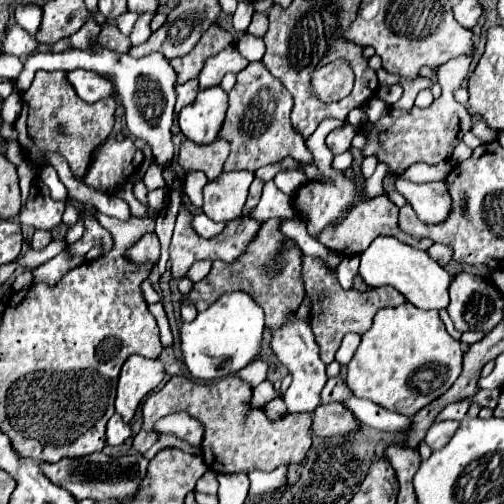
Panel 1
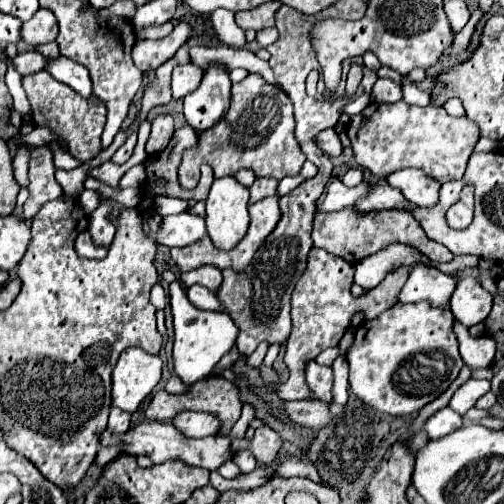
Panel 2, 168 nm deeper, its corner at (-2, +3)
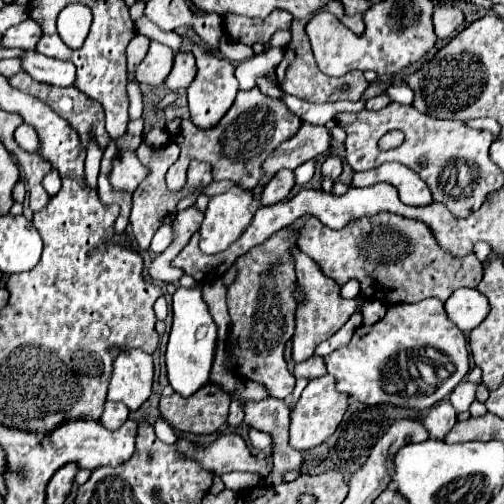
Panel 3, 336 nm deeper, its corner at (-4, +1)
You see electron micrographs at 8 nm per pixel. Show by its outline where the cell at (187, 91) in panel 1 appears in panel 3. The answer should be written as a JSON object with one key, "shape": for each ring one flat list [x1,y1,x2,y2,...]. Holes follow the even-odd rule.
{"shape":[[189,51,177,53,175,55,175,63,173,63,173,71,171,71,169,79,165,81,165,85,171,91,181,91,181,89,187,89,193,83,195,75,197,75,195,57]]}

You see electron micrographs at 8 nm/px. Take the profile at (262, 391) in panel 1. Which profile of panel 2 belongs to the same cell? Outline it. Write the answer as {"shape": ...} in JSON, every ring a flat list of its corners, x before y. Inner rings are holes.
{"shape":[[243,405,243,411,241,411,241,417,239,421,233,425,233,429,227,433,227,435,211,435,211,437,203,437,203,439,189,439,185,437,181,431,175,429,175,425,171,423,157,423,157,421,143,421,135,427,131,427,125,435,115,435,111,433,109,429,101,431,99,433,99,443,105,445,105,447,111,447,111,445,121,445,121,453,123,455,133,455,133,457,139,457,139,455,145,455,149,457,153,463,165,463,165,461,173,461,173,459,179,459,179,461,185,461,185,465,193,465,193,467,203,467,207,471,215,471,219,469,225,461,229,461,233,457,233,451,231,451,231,443,235,439,241,439,247,431,247,423,253,419,253,407,251,405]]}

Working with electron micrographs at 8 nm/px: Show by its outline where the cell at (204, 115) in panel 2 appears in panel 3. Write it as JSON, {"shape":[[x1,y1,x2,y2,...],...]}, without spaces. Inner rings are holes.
{"shape":[[203,43,193,45,193,55,195,55,199,71,197,71,195,81,187,89,191,121,201,129,209,129,209,127,215,127,223,119,223,115,229,111,229,107,235,101,235,95,239,91,237,79,235,79,235,65,231,61,227,61,227,59,215,57]]}

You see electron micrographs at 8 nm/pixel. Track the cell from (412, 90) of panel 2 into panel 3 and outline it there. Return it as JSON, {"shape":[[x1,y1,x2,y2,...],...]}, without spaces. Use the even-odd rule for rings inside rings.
{"shape":[[391,85,387,89,387,95,391,97,391,101,399,101,403,105,413,105,413,89,409,85]]}

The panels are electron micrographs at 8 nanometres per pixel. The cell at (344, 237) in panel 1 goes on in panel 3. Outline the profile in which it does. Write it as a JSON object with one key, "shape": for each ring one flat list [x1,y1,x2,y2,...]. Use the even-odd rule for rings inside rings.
{"shape":[[395,213,365,217,339,231,323,225,317,217,311,217,301,227,297,245,337,283,345,285,347,279,359,279,361,295,365,299,389,305,415,303,427,297,447,301,453,291,461,287,477,287,483,277,483,265,475,255,461,259,451,257,447,251,441,251,425,223]]}

